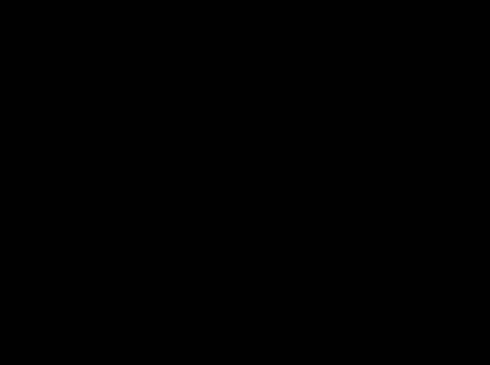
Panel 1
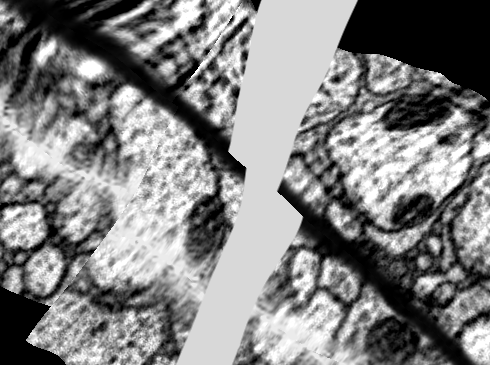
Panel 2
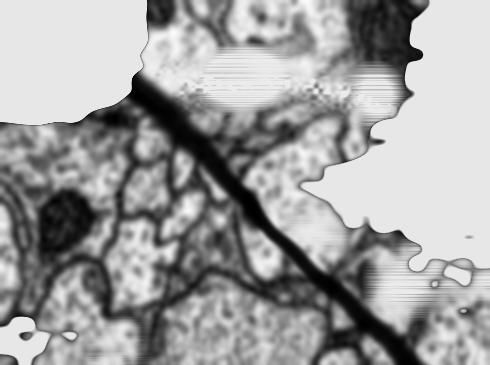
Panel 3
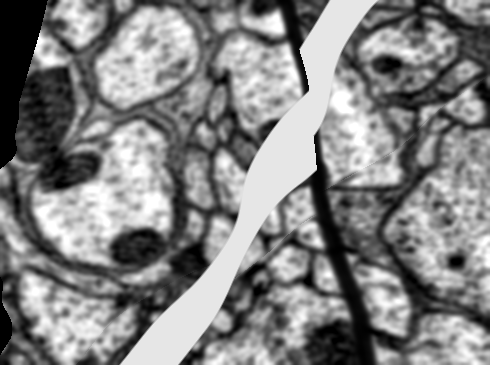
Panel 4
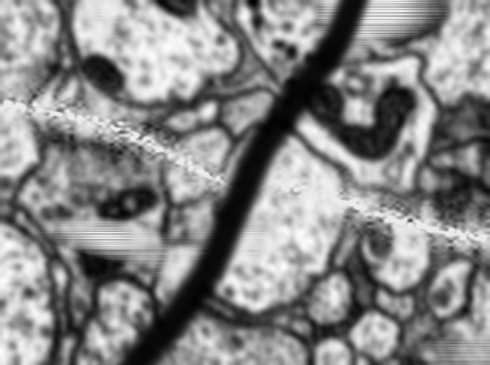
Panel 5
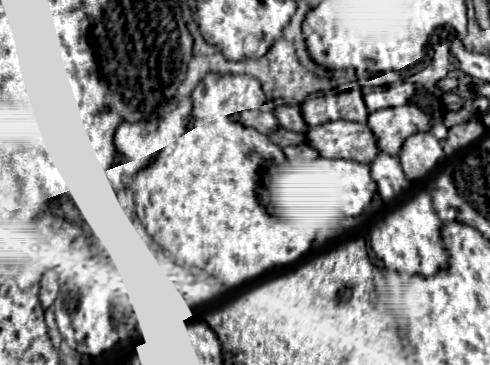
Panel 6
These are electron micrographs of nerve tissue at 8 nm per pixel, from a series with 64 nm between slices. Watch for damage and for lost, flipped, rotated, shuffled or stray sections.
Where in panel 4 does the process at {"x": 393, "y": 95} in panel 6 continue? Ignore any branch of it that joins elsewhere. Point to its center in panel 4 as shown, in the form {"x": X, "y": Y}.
{"x": 195, "y": 226}

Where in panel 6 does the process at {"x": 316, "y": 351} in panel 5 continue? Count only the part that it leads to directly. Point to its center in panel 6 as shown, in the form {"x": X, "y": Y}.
{"x": 201, "y": 349}

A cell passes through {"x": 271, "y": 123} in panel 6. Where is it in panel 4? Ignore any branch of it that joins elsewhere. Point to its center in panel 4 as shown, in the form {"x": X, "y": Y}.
{"x": 218, "y": 102}

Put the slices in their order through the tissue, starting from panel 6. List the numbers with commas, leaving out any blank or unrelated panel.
6, 4, 3, 2, 5

